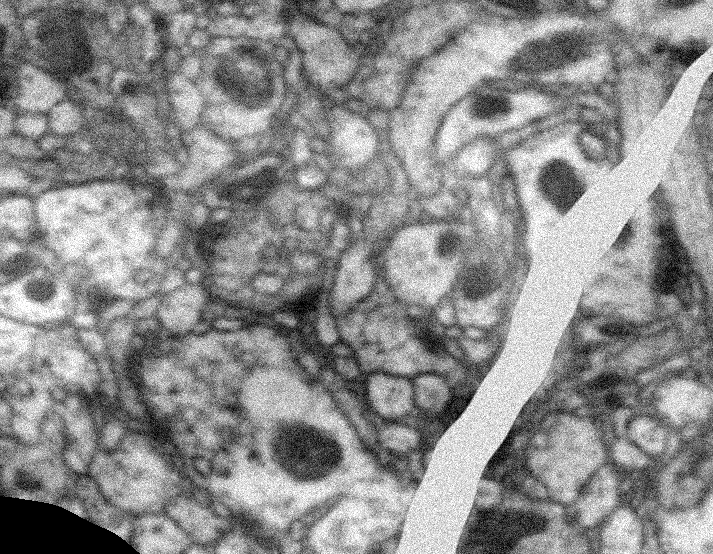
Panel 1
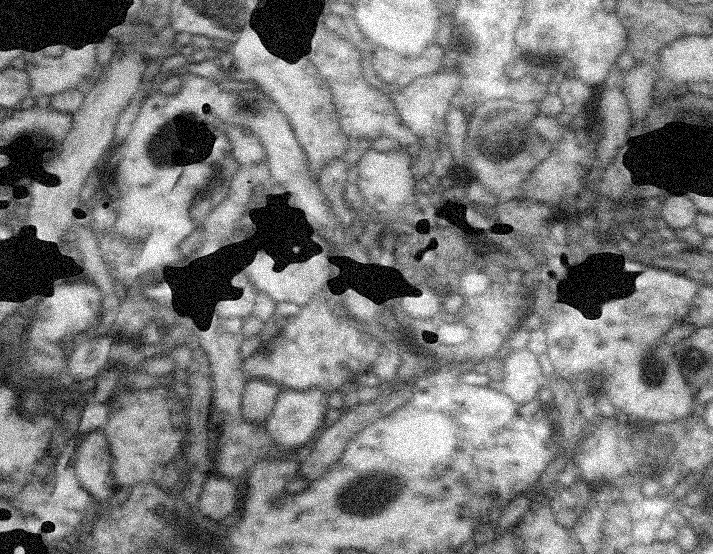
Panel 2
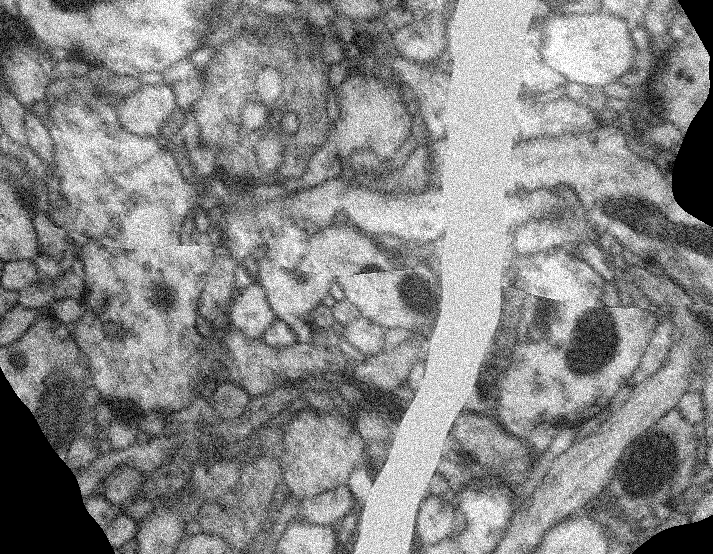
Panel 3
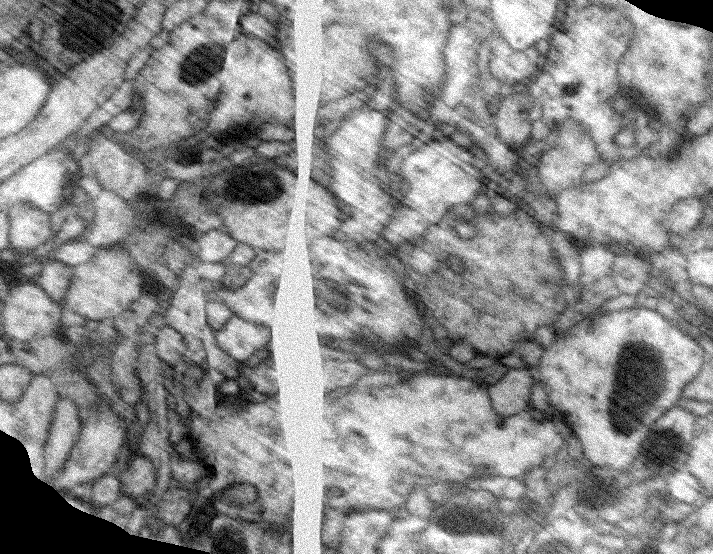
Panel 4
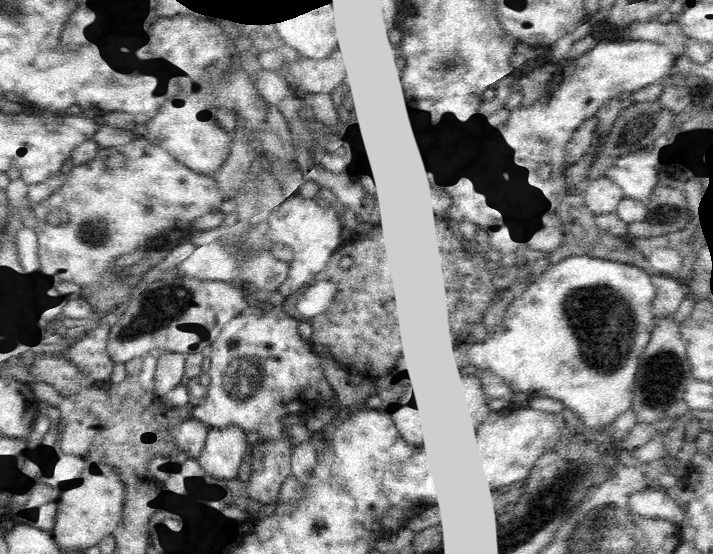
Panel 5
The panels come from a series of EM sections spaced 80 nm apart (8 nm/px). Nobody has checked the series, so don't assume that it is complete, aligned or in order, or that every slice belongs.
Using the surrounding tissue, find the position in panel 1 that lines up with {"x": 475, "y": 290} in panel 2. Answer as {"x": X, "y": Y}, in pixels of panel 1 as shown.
{"x": 254, "y": 237}

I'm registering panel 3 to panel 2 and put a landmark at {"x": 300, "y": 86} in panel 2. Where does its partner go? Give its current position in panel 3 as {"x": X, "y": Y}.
{"x": 552, "y": 156}

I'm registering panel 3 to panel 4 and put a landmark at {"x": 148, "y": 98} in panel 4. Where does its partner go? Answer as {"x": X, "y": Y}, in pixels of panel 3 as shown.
{"x": 560, "y": 412}

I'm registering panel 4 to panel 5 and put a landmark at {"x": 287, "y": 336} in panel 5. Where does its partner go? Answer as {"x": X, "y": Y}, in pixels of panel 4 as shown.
{"x": 391, "y": 287}

